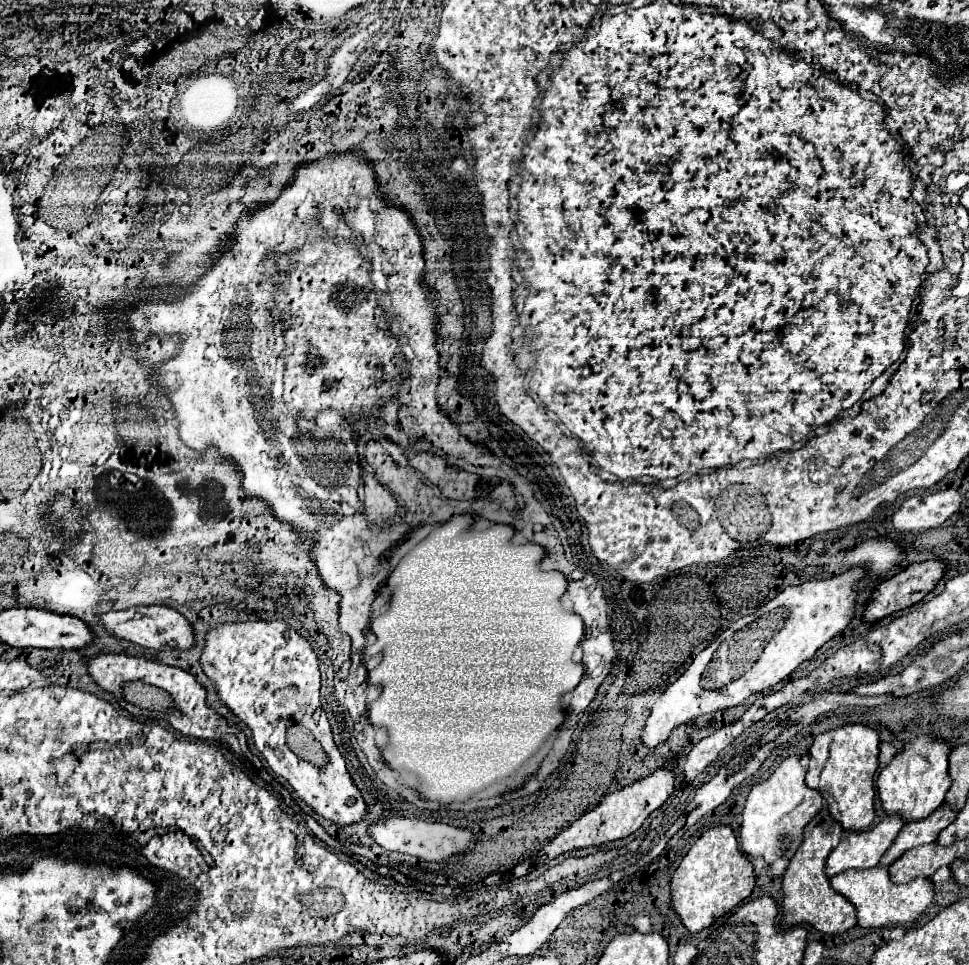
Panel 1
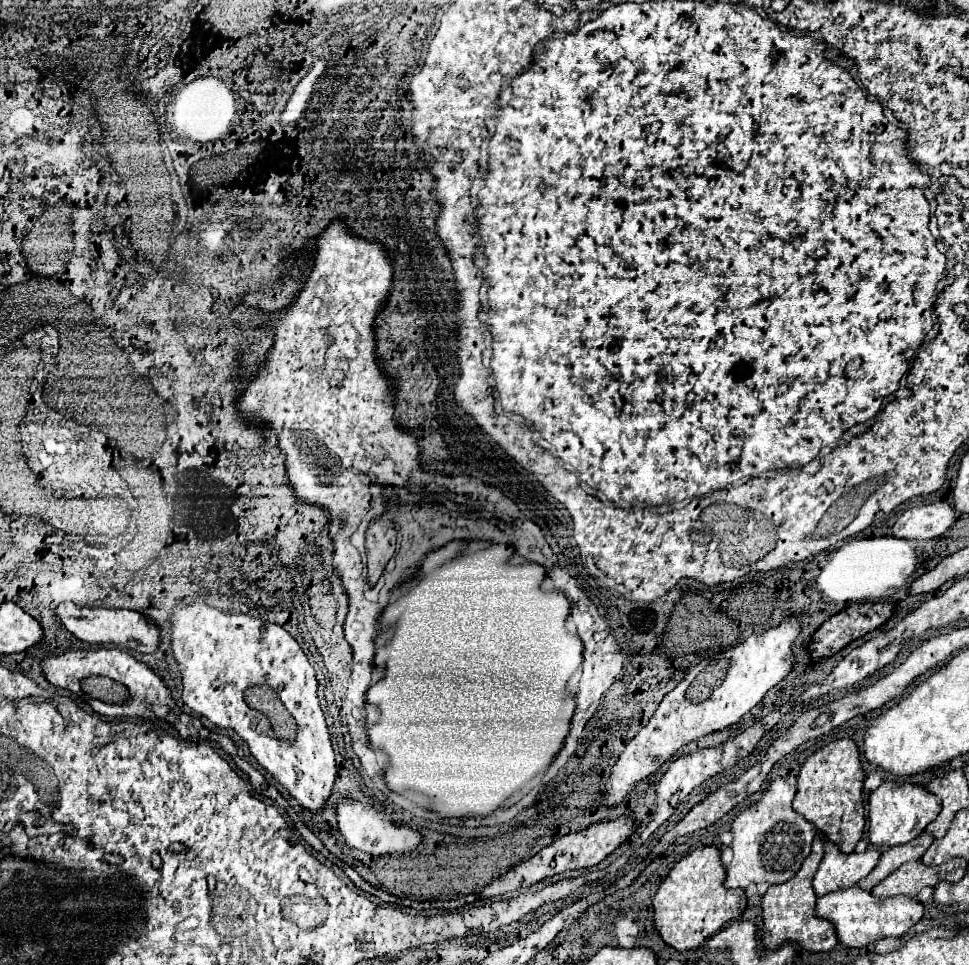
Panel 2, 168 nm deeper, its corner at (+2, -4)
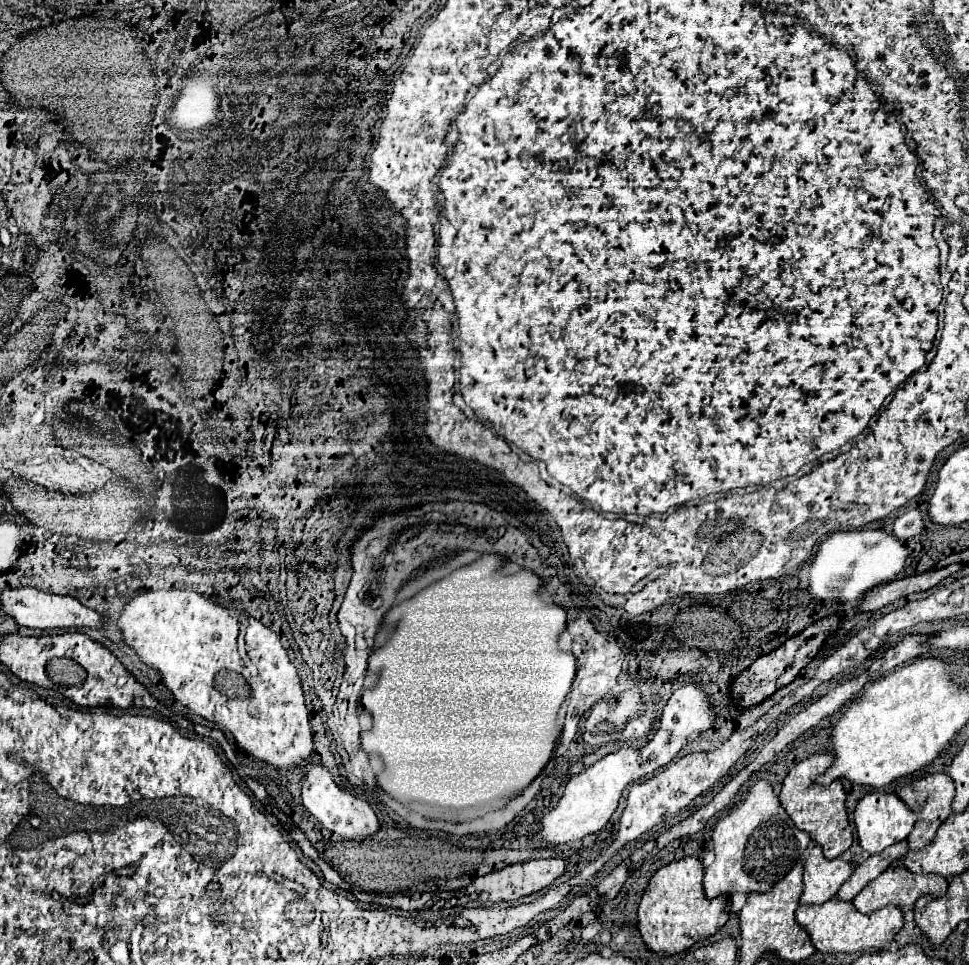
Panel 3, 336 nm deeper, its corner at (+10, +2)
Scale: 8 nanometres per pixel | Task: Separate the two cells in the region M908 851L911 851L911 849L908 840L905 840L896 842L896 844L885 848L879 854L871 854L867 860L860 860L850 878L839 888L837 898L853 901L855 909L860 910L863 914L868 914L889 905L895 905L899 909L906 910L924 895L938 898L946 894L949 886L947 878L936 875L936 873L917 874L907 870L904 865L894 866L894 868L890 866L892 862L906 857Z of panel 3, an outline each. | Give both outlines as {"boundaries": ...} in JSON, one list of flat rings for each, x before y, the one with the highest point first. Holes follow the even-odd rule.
{"boundaries":[[[905,840,896,842,896,844,885,848,879,854,871,854,867,860,860,860,850,878,839,888,837,898,853,901,869,882,878,878,884,870,890,867,892,862,906,857,908,851,911,851,911,849,909,848,908,840]],[[904,865,888,867,884,870,878,878,874,879,864,887,862,891,853,899,855,909,860,910,863,914,874,912,874,910,882,909,883,906,895,905,899,909,906,910,913,906,918,898,924,897,924,895,930,895,931,897,941,897,946,894,948,890,949,880,943,876,936,875,936,873,929,874,917,874,910,870,907,870]]]}

